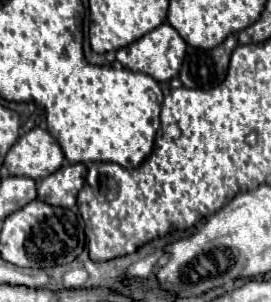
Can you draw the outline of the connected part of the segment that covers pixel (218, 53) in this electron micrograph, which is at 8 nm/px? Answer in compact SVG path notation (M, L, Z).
M231 34L217 48L187 50L187 56L179 72L183 86L199 88L199 90L209 90L209 88L219 86L227 76L229 58L235 46L237 46L237 38L235 34Z

